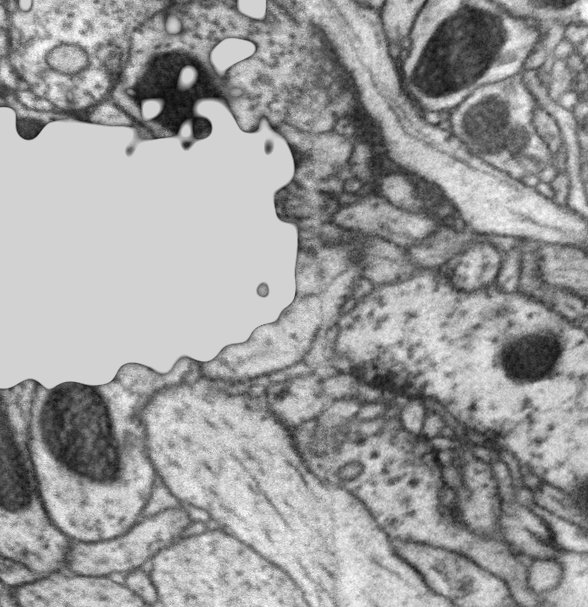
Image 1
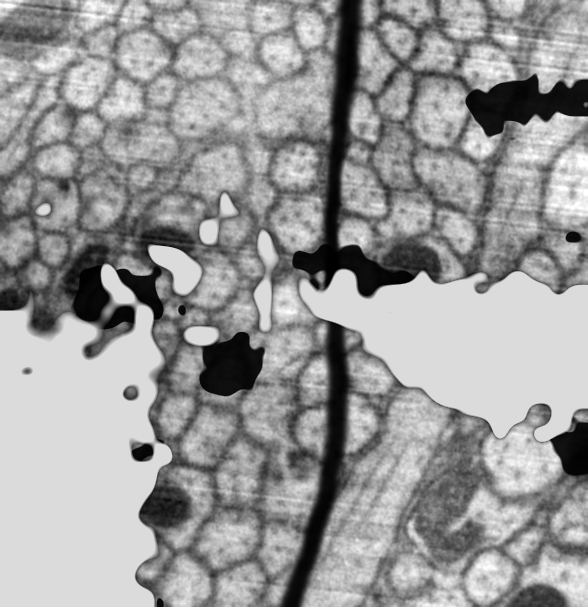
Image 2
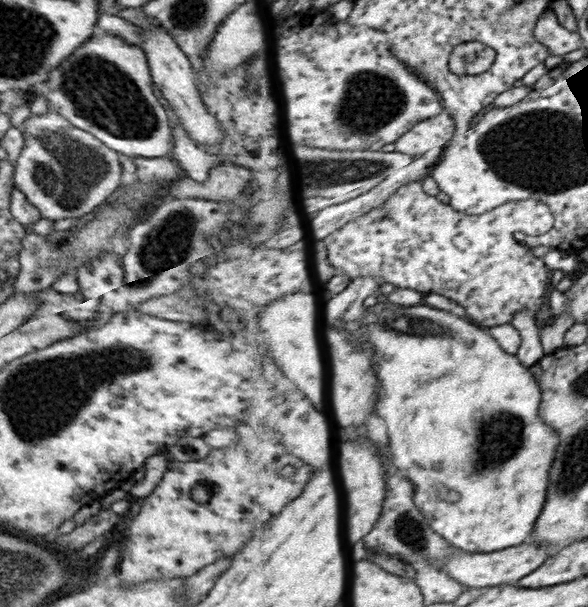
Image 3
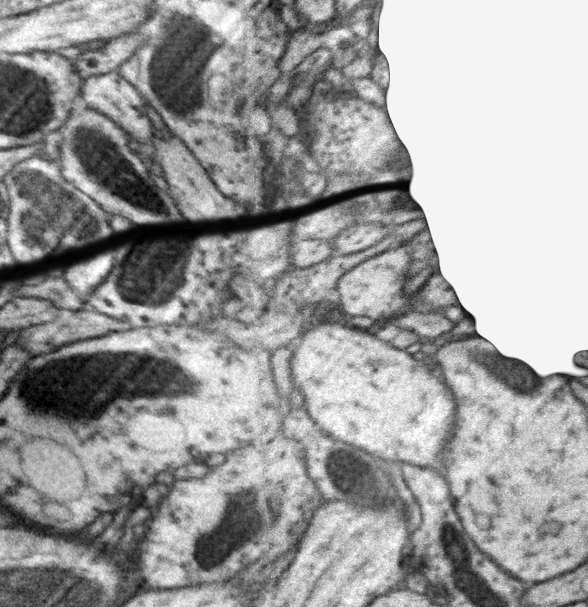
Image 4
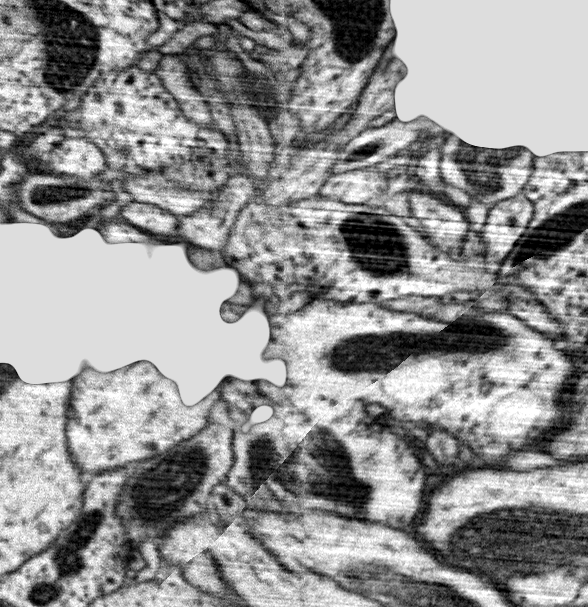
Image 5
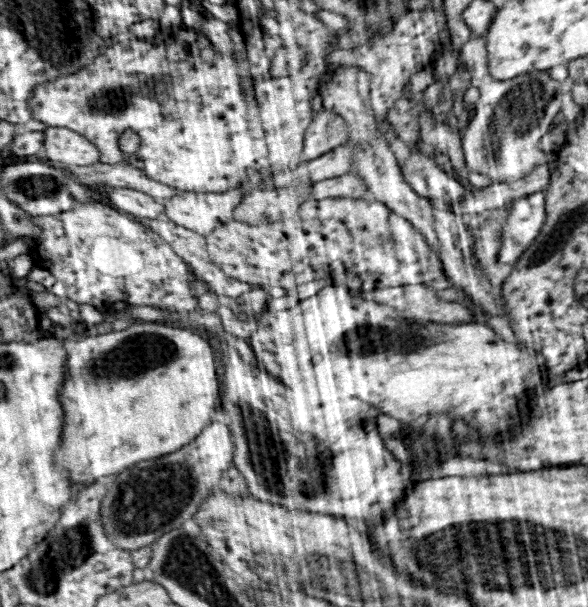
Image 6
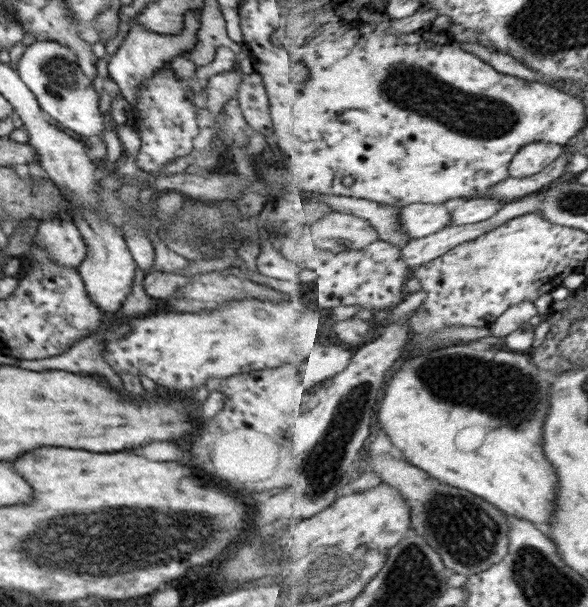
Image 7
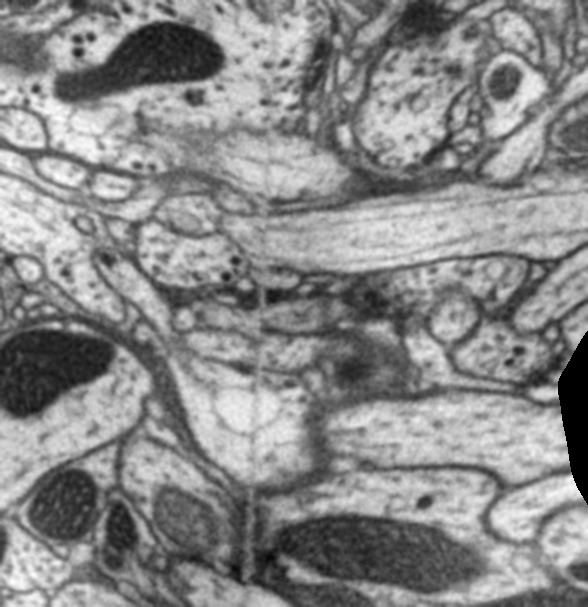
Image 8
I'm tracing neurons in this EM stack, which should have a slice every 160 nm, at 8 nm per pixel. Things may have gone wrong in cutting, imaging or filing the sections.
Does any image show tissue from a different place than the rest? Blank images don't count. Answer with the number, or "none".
2

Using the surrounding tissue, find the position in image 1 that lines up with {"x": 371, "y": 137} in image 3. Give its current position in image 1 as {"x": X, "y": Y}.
{"x": 170, "y": 125}

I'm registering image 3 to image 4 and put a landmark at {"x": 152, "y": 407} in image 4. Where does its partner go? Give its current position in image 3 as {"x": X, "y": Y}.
{"x": 139, "y": 388}

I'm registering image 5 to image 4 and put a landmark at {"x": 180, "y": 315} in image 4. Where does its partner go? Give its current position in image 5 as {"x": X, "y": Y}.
{"x": 357, "y": 295}

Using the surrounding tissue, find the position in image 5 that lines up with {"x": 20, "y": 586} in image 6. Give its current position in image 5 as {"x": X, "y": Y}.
{"x": 10, "y": 595}

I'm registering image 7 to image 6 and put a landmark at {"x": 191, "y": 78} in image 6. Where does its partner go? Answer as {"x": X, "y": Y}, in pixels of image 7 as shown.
{"x": 396, "y": 94}

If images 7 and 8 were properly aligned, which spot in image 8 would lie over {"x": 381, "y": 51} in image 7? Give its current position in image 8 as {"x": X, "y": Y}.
{"x": 188, "y": 24}

